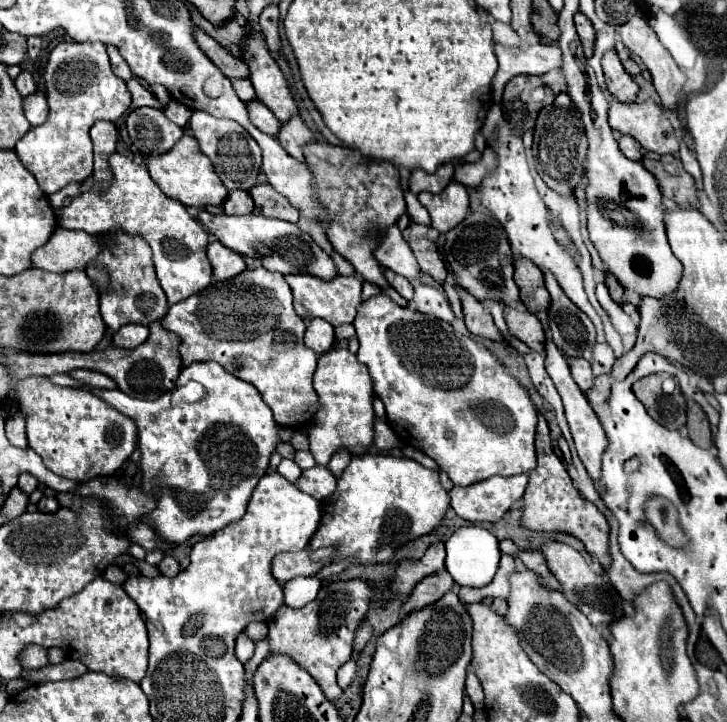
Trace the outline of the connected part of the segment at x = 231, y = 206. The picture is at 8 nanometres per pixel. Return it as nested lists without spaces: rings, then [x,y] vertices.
[[[231,191],[223,203],[223,211],[227,215],[249,215],[253,213],[253,199],[247,191]]]

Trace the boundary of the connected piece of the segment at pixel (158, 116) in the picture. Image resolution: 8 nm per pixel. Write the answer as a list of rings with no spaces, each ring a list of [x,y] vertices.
[[[153,107],[133,109],[125,125],[135,149],[143,155],[165,153],[183,137],[183,129],[169,121],[161,109]]]

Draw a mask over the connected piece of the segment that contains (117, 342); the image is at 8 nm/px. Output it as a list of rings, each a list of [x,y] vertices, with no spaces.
[[[123,325],[115,335],[113,335],[113,345],[123,347],[123,349],[135,349],[141,343],[145,343],[149,337],[149,329],[143,325]]]

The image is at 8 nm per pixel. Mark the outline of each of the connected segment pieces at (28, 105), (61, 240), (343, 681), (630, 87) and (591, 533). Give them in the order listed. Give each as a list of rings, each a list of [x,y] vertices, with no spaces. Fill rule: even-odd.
[[[29,95],[27,99],[23,99],[23,109],[25,109],[25,115],[27,119],[31,121],[31,125],[41,125],[45,119],[47,119],[47,113],[49,113],[49,105],[47,105],[47,99],[45,95]]]
[[[59,227],[51,239],[33,253],[33,267],[53,273],[85,269],[99,257],[99,251],[99,241],[89,233]]]
[[[351,659],[351,661],[345,663],[345,665],[339,669],[339,673],[337,673],[337,683],[339,683],[339,687],[345,689],[345,687],[353,681],[353,677],[355,677],[355,661]]]
[[[613,49],[603,55],[601,67],[603,67],[603,73],[605,73],[609,93],[613,97],[617,97],[619,101],[635,101],[639,87],[631,79],[631,75],[625,73],[625,69],[623,69],[623,65],[621,65],[621,61],[619,61],[619,57]]]
[[[539,415],[537,435],[535,435],[535,449],[537,449],[537,467],[529,473],[529,485],[523,495],[523,517],[521,527],[529,531],[541,531],[541,533],[567,533],[577,537],[587,551],[597,557],[601,567],[609,565],[609,553],[607,553],[607,519],[597,511],[597,507],[589,501],[585,501],[579,491],[573,487],[571,477],[567,469],[563,467],[561,459],[555,455],[549,427],[543,415]]]

